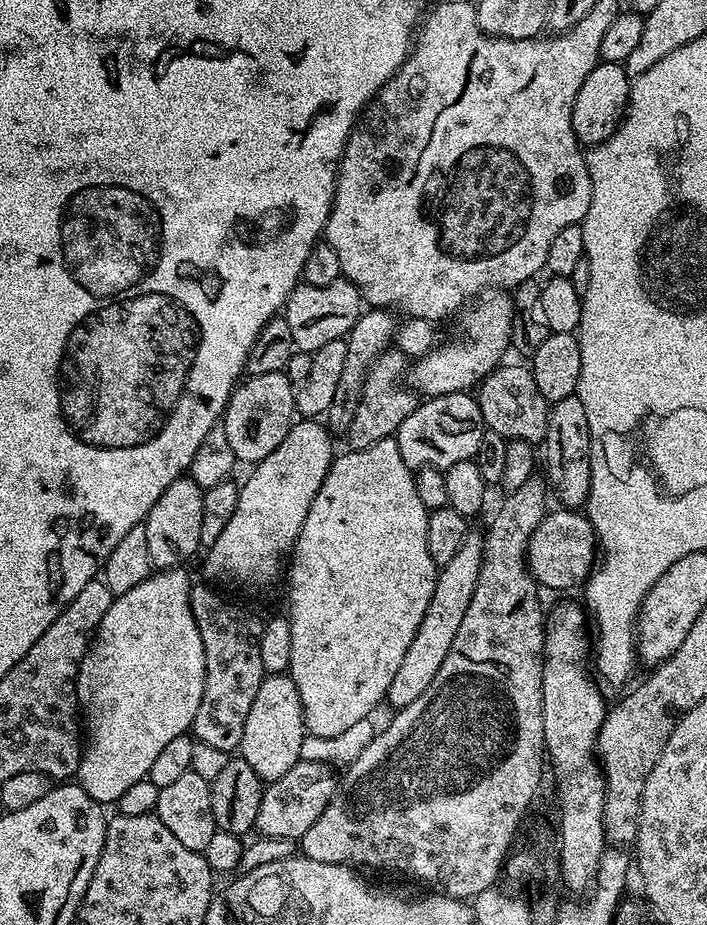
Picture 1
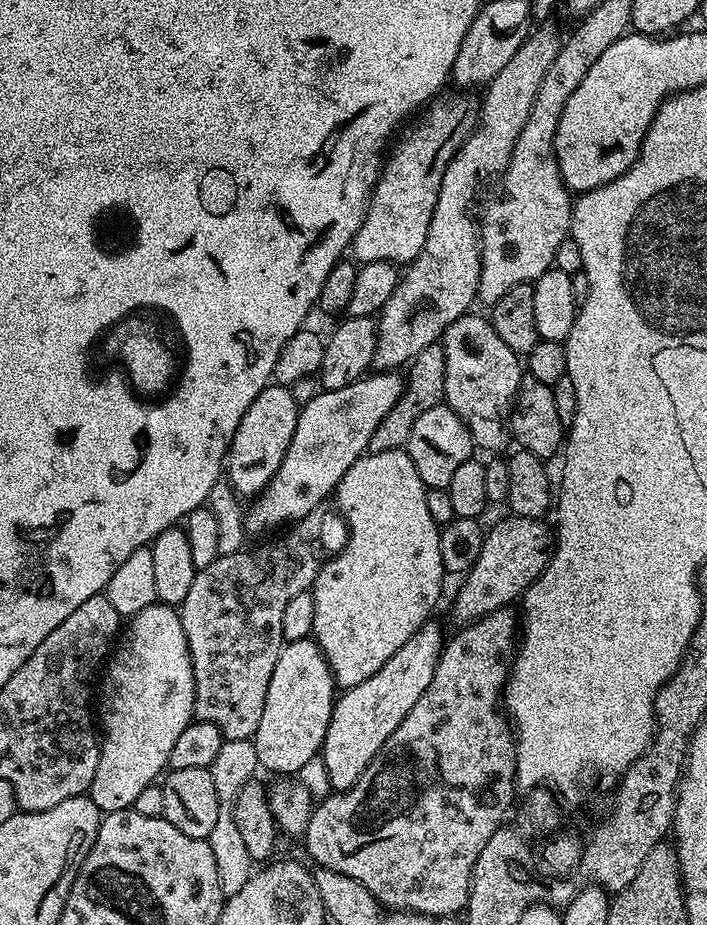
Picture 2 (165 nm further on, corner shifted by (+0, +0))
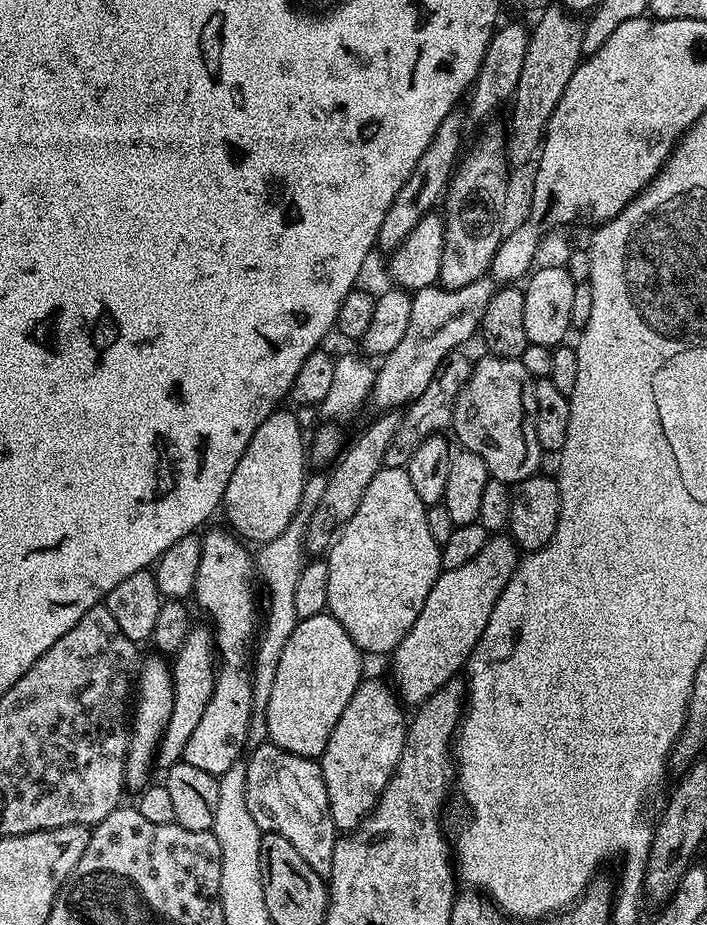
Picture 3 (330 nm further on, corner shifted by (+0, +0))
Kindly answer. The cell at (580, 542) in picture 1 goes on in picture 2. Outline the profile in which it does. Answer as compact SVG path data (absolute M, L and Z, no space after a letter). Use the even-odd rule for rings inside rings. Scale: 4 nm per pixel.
M505 515L501 524L496 524L484 534L484 549L478 553L478 562L466 573L466 578L460 584L460 597L452 604L452 616L459 622L481 620L485 612L493 612L499 608L515 605L518 598L523 597L524 589L529 588L532 582L539 578L540 572L546 570L554 547L554 536L547 523L534 518Z

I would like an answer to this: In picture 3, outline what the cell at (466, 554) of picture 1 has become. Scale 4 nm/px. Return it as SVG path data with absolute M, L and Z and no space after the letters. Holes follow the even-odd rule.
M361 679L358 690L354 690L354 698L346 702L346 710L342 710L342 718L338 718L338 726L334 726L326 750L318 757L334 826L344 834L358 828L376 809L402 758L402 746L408 733L400 697L382 681L368 679Z

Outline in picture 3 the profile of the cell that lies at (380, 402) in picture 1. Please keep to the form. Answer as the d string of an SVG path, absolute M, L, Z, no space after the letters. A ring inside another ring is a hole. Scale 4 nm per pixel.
M464 350L450 353L438 366L430 386L426 386L426 390L422 390L420 397L403 409L398 434L394 438L394 442L390 442L390 450L386 450L384 467L404 468L410 462L414 450L418 450L418 446L422 446L422 442L426 438L451 429L454 410L458 402L458 394L466 386L466 382L472 373L472 366L473 361L471 359L468 360Z

